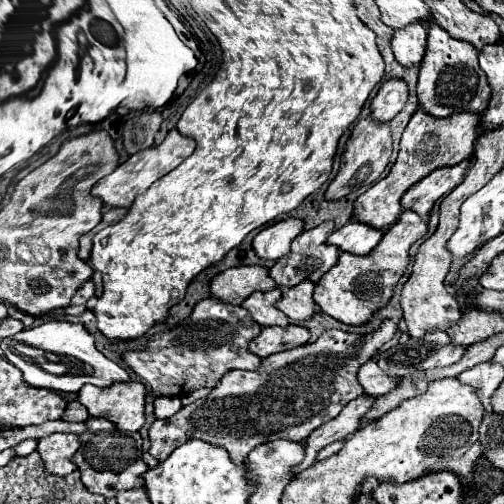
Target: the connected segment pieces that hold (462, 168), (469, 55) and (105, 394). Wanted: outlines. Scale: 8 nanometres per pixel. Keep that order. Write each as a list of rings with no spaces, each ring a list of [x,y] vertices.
[[[464,160],[460,164],[448,166],[448,168],[438,168],[432,174],[428,174],[424,180],[416,182],[402,198],[402,208],[414,210],[422,218],[430,214],[432,206],[436,204],[438,198],[446,196],[448,192],[454,190],[456,184],[462,182],[466,170],[470,166],[470,160]]]
[[[432,22],[428,28],[426,54],[420,62],[416,94],[420,108],[436,118],[446,118],[458,112],[482,114],[490,100],[490,86],[486,74],[478,66],[478,50],[464,40],[452,38],[444,28]]]
[[[120,382],[110,388],[86,384],[78,392],[78,400],[88,408],[90,416],[108,418],[118,430],[124,432],[138,432],[146,422],[146,386],[142,382]]]

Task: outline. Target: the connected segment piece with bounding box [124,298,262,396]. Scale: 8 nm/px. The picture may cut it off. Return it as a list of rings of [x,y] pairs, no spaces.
[[[204,298],[196,304],[190,318],[168,332],[156,334],[146,350],[126,352],[124,360],[150,384],[154,396],[184,396],[196,388],[214,388],[218,380],[234,368],[256,370],[260,358],[248,350],[248,342],[252,342],[260,330],[258,322],[254,322],[242,306],[226,304],[218,298]]]

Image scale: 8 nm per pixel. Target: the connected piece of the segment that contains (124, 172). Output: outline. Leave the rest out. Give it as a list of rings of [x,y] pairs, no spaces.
[[[170,130],[168,136],[166,136],[166,140],[160,146],[152,146],[152,148],[144,150],[144,152],[136,152],[134,156],[130,156],[112,174],[108,174],[98,184],[94,184],[92,190],[90,190],[90,194],[96,196],[98,200],[102,200],[108,206],[128,208],[140,192],[144,192],[146,188],[150,188],[150,184],[154,184],[156,180],[160,180],[162,176],[166,176],[170,170],[174,170],[176,166],[180,166],[190,156],[190,152],[194,152],[194,148],[196,148],[194,140],[182,136],[178,130]]]

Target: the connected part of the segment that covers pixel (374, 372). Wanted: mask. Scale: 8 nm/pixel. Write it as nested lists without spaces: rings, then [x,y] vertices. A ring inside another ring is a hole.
[[[374,360],[366,362],[360,368],[358,380],[362,382],[364,392],[370,394],[370,396],[382,396],[382,394],[390,392],[394,386],[398,386],[398,382],[400,382],[398,376],[390,376],[386,372],[382,372]]]

